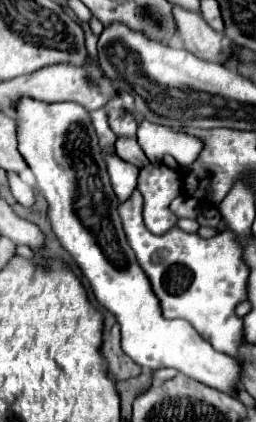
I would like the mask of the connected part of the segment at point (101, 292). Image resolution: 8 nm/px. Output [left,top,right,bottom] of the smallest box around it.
[16,99,240,391]

